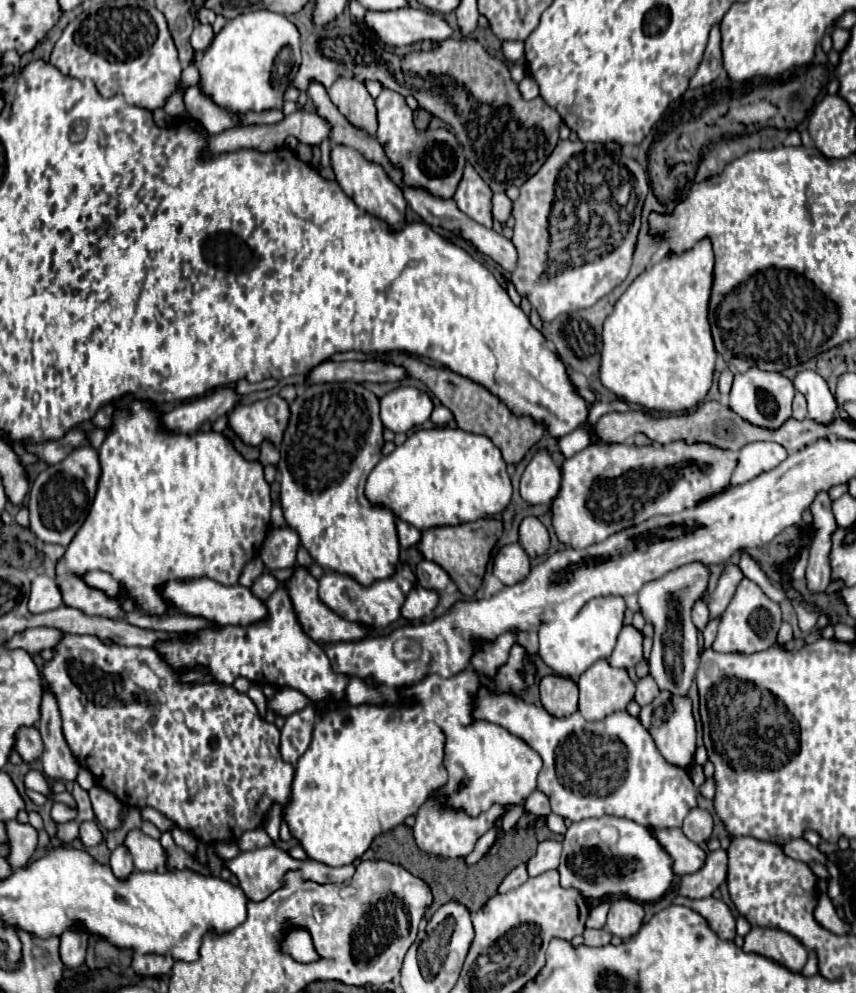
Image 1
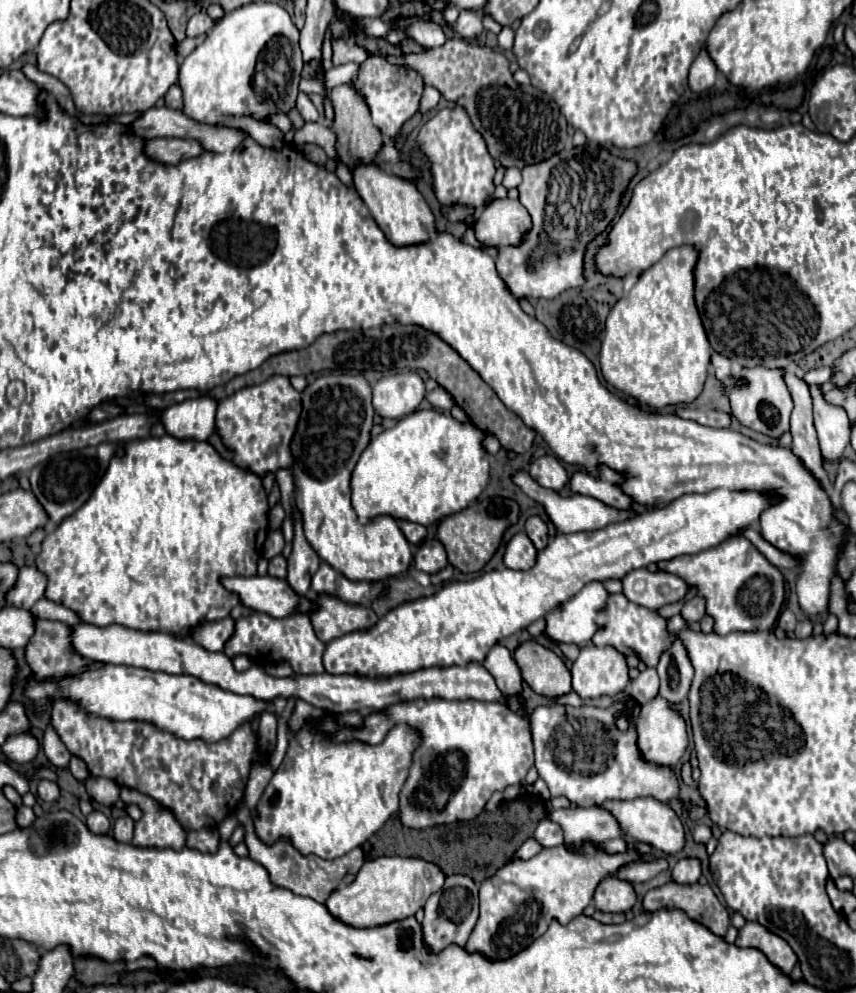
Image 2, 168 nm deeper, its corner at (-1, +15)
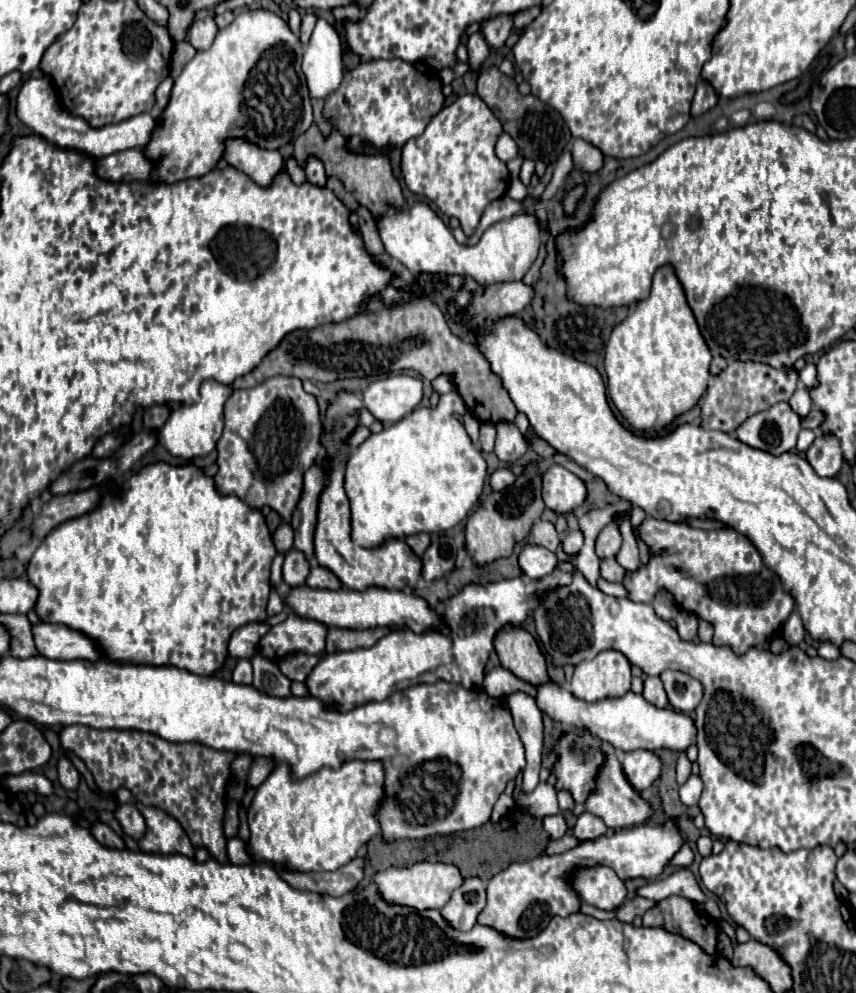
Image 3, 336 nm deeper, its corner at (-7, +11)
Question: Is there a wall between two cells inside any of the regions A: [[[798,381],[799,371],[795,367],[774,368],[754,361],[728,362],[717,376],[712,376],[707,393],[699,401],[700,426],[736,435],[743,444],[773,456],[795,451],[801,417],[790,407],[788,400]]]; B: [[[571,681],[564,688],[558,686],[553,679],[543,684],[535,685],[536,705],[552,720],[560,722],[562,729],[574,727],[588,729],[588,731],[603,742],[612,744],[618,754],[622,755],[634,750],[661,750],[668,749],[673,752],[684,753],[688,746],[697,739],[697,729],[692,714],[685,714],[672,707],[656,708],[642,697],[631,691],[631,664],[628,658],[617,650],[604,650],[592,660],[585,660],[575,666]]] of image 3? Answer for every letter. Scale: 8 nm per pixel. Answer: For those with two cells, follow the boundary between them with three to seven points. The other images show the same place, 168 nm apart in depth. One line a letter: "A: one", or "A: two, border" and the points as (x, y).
A: two, border (787, 403), (780, 401), (773, 403), (765, 410), (757, 411), (734, 432), (735, 434)
B: two, border (567, 685), (572, 694), (590, 702), (603, 697), (617, 697), (630, 691)

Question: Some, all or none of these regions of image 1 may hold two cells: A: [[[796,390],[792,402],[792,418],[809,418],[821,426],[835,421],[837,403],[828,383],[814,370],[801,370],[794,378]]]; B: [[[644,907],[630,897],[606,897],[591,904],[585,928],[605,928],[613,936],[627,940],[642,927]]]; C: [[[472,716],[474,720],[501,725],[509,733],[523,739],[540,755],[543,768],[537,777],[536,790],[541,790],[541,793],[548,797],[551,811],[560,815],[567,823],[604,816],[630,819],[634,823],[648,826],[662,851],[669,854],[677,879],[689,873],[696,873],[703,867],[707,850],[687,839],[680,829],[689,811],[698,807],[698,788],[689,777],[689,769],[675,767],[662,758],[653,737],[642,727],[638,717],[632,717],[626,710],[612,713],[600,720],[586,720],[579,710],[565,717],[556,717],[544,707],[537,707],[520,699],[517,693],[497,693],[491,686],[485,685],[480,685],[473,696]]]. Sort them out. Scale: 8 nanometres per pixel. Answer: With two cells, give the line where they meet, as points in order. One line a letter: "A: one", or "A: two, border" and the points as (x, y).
A: two, border (796, 391), (798, 390), (804, 397), (807, 417)
B: two, border (611, 897), (606, 912), (604, 927)
C: two, border (648, 826), (664, 828), (679, 828)

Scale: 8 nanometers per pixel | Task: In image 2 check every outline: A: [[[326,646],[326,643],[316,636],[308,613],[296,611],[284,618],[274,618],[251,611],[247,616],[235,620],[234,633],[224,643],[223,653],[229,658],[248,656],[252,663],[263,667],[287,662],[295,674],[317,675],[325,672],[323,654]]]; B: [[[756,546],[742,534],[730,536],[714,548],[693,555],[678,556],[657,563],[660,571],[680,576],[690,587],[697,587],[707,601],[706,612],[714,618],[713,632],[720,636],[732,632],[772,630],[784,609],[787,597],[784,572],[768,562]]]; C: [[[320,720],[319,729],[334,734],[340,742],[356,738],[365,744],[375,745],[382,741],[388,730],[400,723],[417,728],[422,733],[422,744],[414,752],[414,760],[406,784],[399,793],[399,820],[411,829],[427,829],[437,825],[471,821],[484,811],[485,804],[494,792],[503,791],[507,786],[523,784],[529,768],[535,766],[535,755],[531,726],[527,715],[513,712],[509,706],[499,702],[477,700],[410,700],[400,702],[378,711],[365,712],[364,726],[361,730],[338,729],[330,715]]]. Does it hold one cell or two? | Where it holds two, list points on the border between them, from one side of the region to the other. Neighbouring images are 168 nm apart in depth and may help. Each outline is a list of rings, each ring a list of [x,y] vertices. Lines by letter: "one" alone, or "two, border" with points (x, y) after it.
A: one
B: one
C: one

